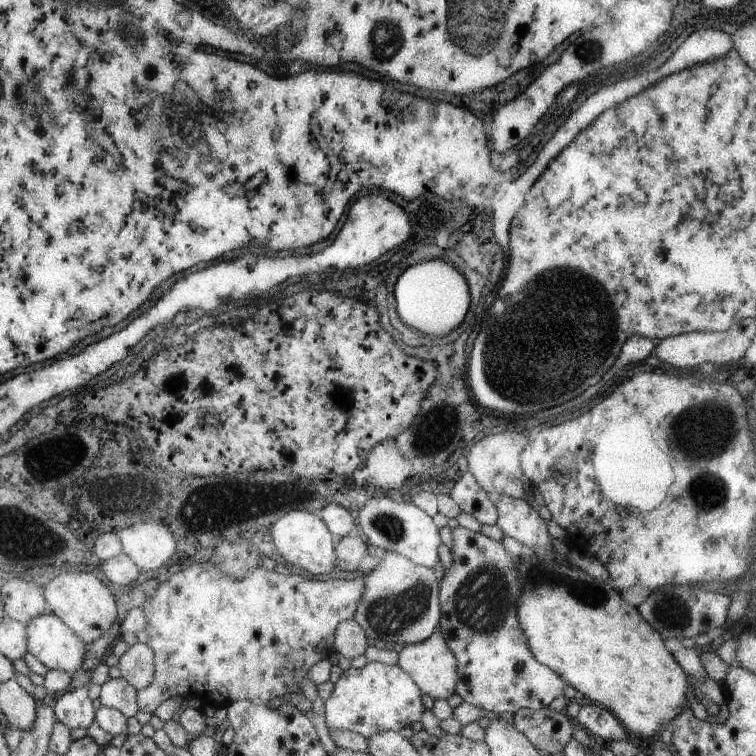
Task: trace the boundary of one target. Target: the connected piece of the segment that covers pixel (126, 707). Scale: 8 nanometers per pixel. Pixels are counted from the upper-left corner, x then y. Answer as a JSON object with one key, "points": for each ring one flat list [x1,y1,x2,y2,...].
{"points":[[118,677,117,679,108,679,101,685,98,698,101,706,116,709,127,720,130,717,135,717,139,710,136,704,136,695,137,691,123,678]]}

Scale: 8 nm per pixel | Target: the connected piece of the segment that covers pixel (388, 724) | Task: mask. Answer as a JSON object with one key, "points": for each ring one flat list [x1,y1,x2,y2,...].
{"points":[[368,661,362,668,347,668,332,684,330,696,324,701,323,719,327,729,358,733,362,738,411,728,420,721,426,709,421,692,398,665]]}

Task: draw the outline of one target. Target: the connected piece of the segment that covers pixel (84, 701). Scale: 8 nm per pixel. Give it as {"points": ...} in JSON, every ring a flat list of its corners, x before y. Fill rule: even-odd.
{"points":[[87,688,67,690,53,706,55,719,69,730,87,729,94,720,92,701,87,696]]}

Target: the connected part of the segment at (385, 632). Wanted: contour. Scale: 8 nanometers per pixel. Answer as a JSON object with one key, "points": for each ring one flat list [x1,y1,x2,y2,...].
{"points":[[392,551,379,552,376,557,379,566,363,577,364,594,353,619,371,640,393,645,426,640,438,629,442,616,438,598,440,584,434,570,418,566]]}

